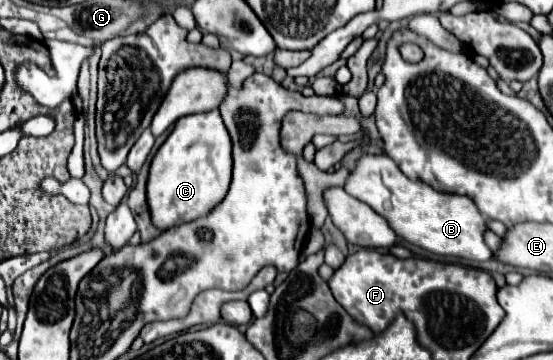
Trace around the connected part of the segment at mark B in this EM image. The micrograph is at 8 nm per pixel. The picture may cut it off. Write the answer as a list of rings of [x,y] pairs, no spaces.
[[[377,154],[377,156],[363,156],[357,164],[357,168],[351,172],[351,176],[347,178],[345,190],[355,196],[357,200],[369,204],[377,214],[381,214],[383,218],[389,220],[389,226],[407,242],[421,246],[433,254],[441,254],[441,256],[455,256],[455,258],[465,258],[465,260],[477,260],[477,262],[485,262],[493,258],[493,252],[489,250],[489,246],[485,244],[485,232],[489,230],[485,216],[479,212],[479,208],[473,204],[473,200],[469,200],[467,196],[449,196],[449,194],[441,194],[437,190],[433,190],[429,184],[423,182],[415,182],[411,178],[407,178],[399,166],[385,154]]]

